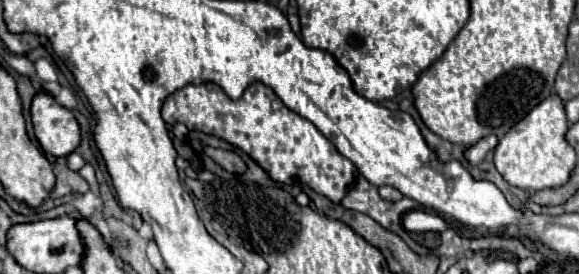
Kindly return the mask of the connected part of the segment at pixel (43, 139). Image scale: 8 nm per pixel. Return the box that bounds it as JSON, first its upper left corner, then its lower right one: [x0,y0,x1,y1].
[31,93,81,157]

